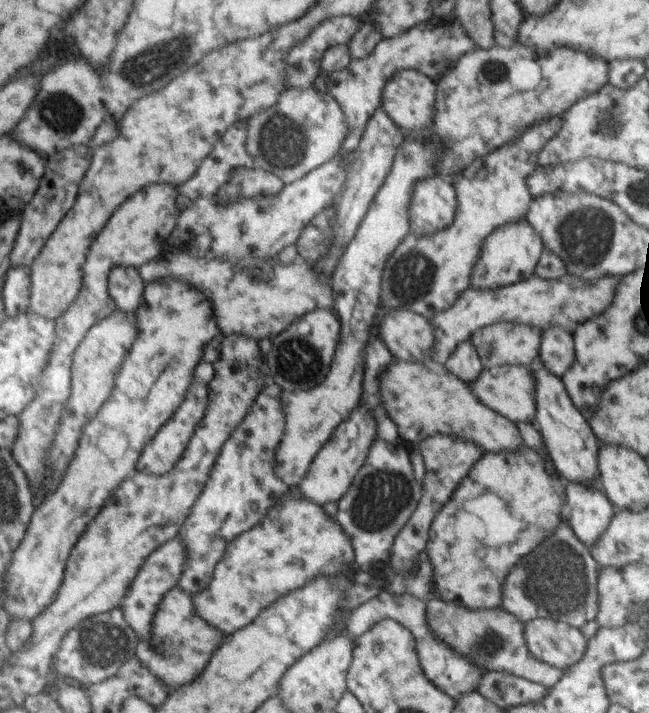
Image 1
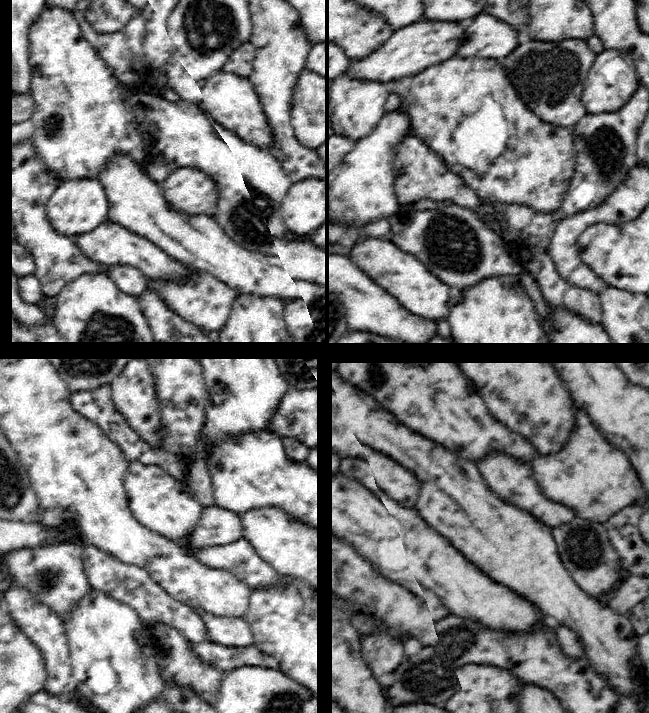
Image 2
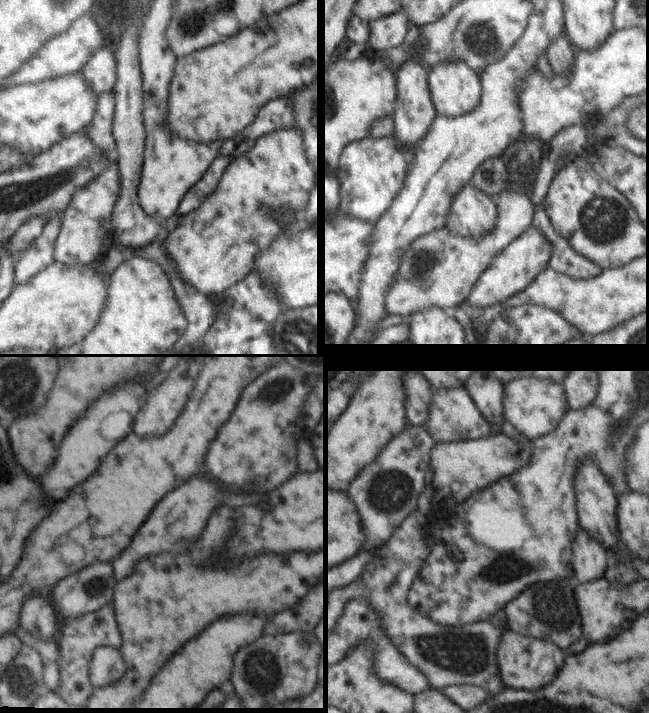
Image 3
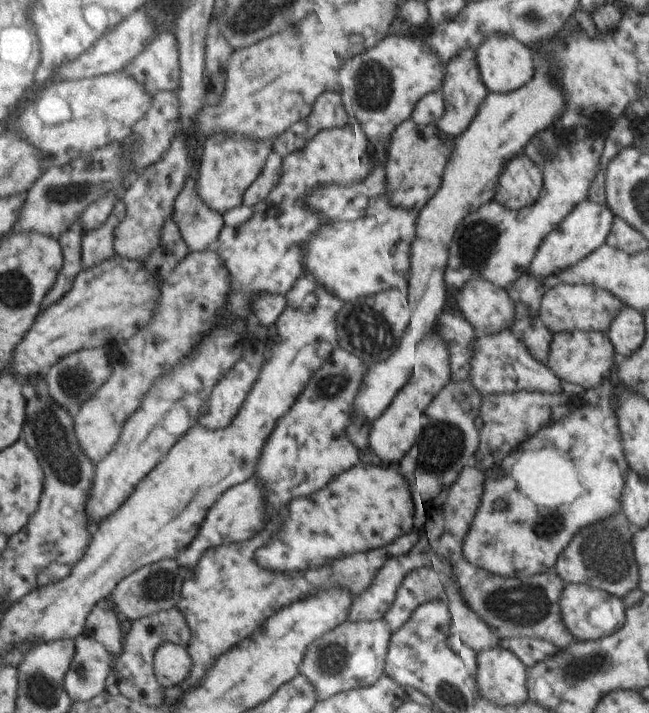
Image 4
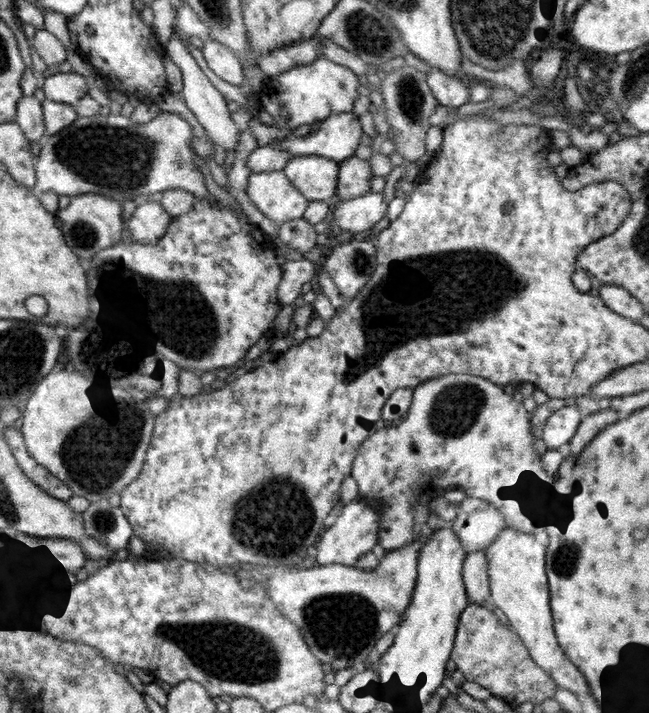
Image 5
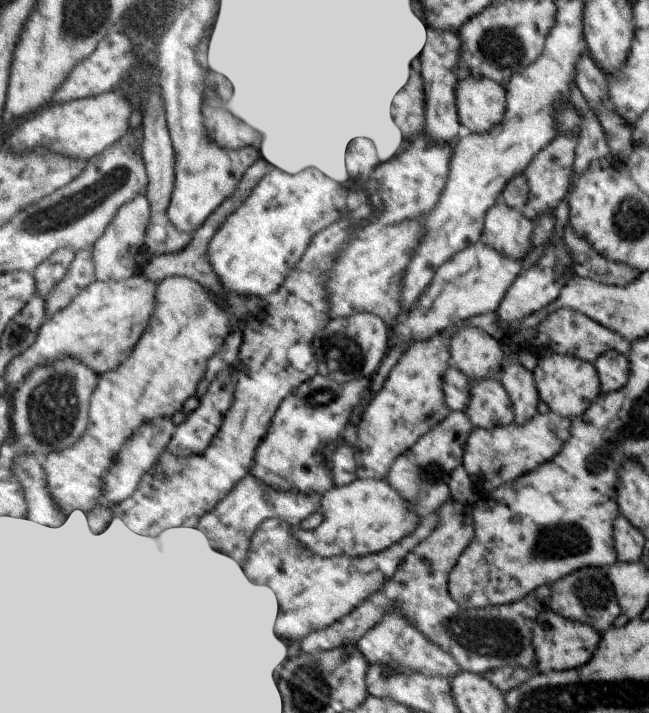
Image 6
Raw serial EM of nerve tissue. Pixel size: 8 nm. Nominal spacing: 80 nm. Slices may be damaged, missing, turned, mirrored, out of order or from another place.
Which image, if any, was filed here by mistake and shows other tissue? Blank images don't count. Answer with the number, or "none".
5

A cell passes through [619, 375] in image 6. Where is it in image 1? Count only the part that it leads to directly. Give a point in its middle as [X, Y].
[556, 350]

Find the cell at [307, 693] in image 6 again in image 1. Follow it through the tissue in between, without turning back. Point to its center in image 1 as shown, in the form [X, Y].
[316, 684]

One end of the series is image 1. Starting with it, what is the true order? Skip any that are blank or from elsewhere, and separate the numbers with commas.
1, 2, 4, 3, 6

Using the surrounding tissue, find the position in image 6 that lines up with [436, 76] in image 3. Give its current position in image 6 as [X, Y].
[457, 88]

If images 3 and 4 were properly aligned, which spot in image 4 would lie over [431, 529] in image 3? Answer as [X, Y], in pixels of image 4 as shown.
[484, 482]

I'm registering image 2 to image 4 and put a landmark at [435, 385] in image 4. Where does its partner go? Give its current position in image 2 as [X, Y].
[388, 245]

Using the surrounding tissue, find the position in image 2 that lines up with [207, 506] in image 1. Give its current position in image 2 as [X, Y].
[455, 441]

